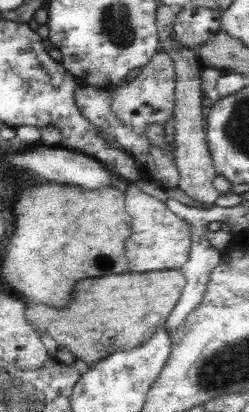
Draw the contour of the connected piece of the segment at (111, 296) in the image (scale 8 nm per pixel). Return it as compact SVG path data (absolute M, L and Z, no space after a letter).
M180 269L106 274L102 278L82 280L68 308L56 310L26 302L25 315L36 330L52 337L60 348L66 346L75 360L84 360L90 366L116 350L146 342L167 321L185 284L186 276Z

